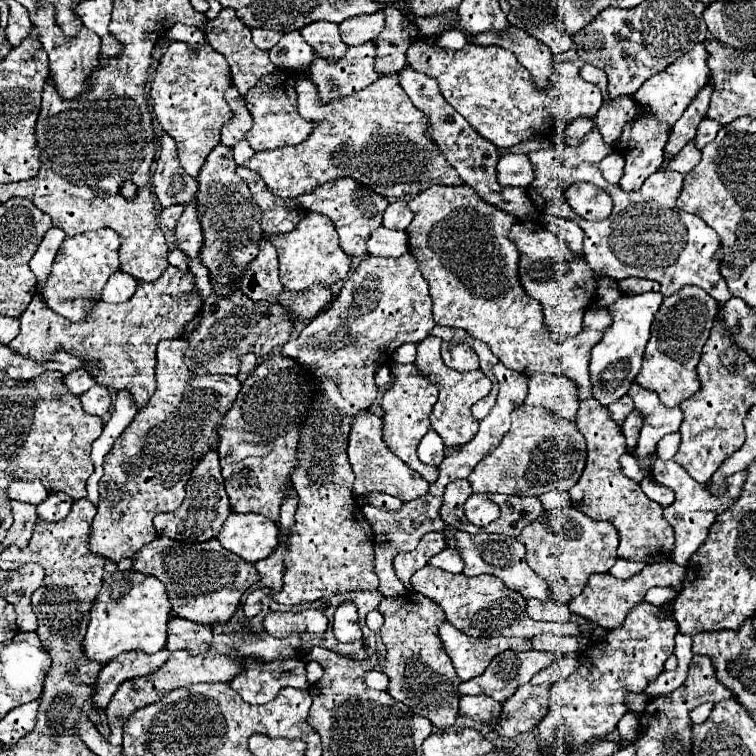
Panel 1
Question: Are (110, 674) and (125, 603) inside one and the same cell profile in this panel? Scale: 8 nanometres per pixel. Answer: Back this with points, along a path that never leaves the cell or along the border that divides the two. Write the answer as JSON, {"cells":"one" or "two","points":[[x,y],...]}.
{"cells":"two","points":[[102,666],[115,660],[117,655],[130,650],[141,650],[146,654],[153,654],[165,646]]}

